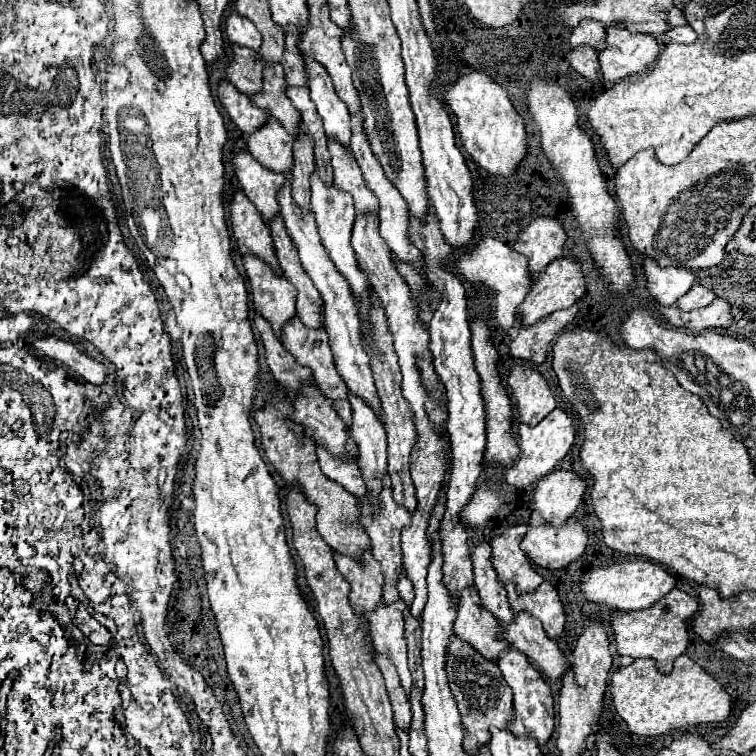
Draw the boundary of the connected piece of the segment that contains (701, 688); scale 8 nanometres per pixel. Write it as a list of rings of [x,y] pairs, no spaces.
[[[680,655],[674,661],[670,675],[658,673],[654,661],[650,659],[638,659],[616,671],[612,675],[612,701],[630,733],[640,737],[654,737],[672,729],[718,723],[730,715],[730,695],[688,655]]]

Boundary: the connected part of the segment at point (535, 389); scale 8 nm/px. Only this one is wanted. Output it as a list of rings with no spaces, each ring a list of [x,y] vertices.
[[[516,365],[510,371],[506,383],[512,391],[512,401],[516,401],[514,407],[520,423],[534,427],[556,407],[548,383],[538,371],[530,367]]]

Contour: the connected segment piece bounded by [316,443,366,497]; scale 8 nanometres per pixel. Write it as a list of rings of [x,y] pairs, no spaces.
[[[316,443],[316,455],[318,455],[318,463],[322,467],[322,473],[328,479],[342,485],[354,497],[362,497],[362,493],[366,493],[366,483],[362,479],[360,467],[356,463],[348,463],[342,457],[332,455],[328,449],[324,449],[318,443]]]

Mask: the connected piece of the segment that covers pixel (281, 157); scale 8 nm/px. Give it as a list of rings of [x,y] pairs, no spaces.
[[[268,115],[262,129],[248,137],[248,151],[264,167],[286,173],[292,169],[292,143],[294,137]]]

